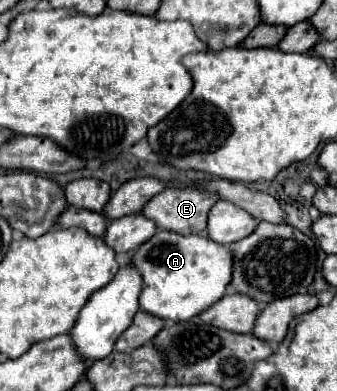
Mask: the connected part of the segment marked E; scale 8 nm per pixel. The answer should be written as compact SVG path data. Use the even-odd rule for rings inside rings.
M199 186L167 188L149 200L143 216L157 222L163 230L179 234L207 234L207 212L219 202L215 192L201 192Z

